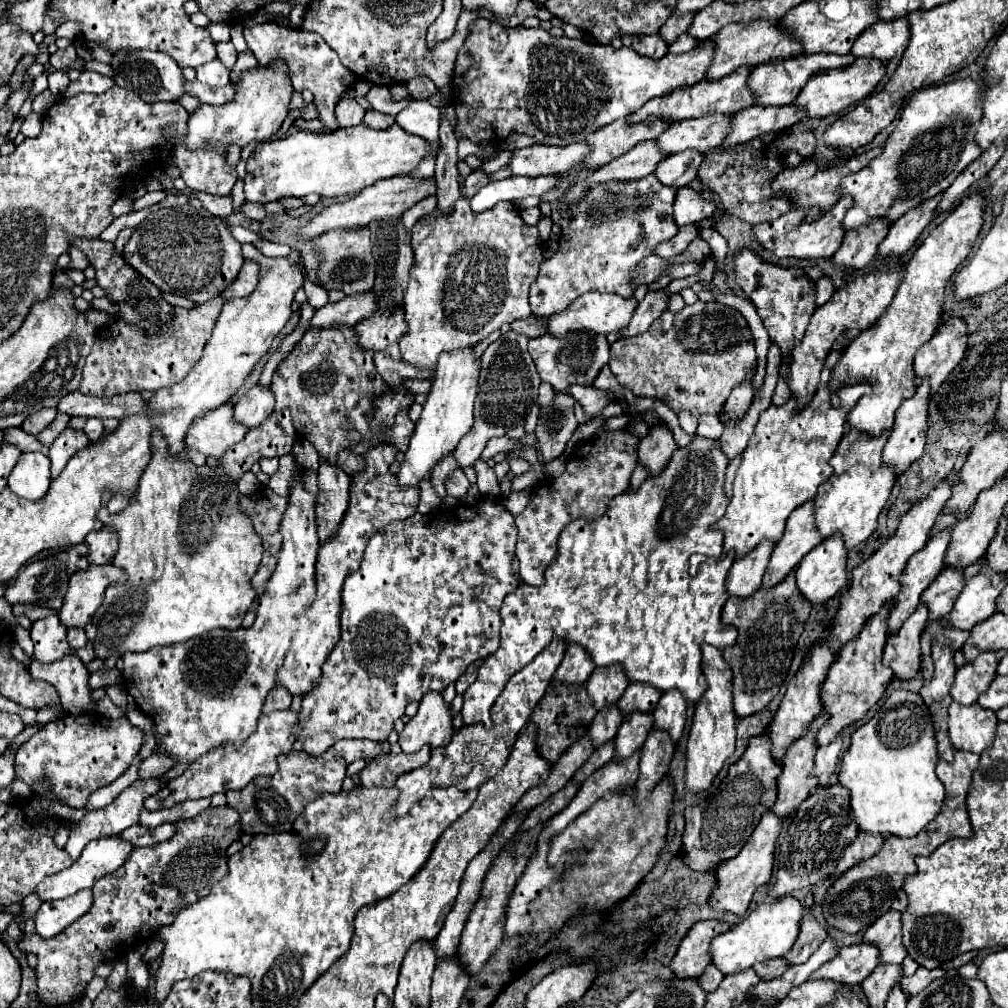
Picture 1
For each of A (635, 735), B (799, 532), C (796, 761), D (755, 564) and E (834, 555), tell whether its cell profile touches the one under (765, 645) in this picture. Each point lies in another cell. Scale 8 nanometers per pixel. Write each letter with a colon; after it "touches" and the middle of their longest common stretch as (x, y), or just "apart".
A: apart
B: touches (777, 583)
C: apart
D: touches (754, 592)
E: touches (800, 592)

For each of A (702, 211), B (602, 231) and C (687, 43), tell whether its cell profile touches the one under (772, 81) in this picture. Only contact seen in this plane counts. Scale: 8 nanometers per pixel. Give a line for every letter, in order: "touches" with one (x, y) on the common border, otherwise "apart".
A: apart
B: apart
C: apart

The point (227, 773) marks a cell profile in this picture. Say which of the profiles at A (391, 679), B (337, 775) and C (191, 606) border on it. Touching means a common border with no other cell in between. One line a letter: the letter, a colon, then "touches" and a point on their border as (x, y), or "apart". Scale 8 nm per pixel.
A: touches (297, 726)
B: touches (261, 775)
C: apart

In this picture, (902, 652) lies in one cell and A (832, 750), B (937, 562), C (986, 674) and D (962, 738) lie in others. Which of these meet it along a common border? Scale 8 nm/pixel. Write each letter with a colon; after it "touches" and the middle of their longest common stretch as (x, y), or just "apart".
A: apart
B: touches (906, 619)
C: apart
D: apart

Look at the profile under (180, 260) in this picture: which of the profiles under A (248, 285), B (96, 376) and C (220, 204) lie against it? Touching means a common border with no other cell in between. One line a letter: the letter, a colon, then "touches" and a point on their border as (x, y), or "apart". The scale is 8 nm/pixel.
A: touches (236, 277)
B: touches (208, 300)
C: touches (212, 213)

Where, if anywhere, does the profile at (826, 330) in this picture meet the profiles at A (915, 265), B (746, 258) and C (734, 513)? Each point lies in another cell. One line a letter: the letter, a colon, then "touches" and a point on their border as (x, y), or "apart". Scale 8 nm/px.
A: touches (883, 313)
B: touches (803, 335)
C: touches (818, 382)

